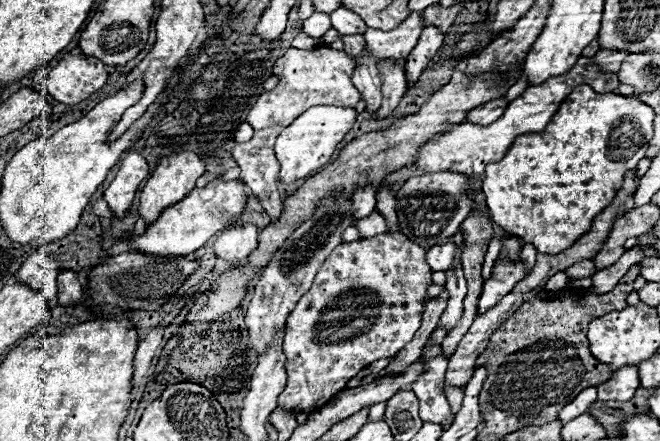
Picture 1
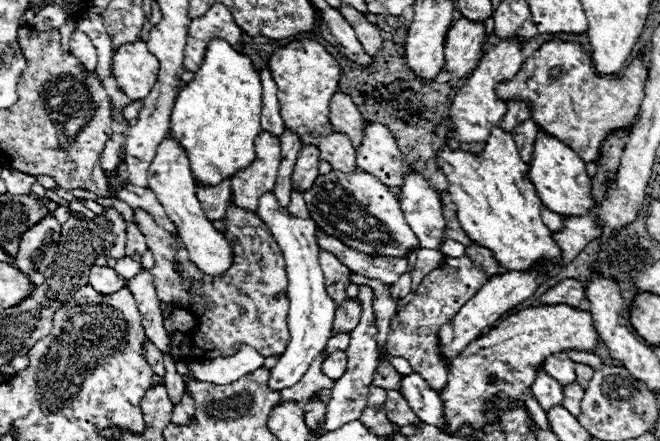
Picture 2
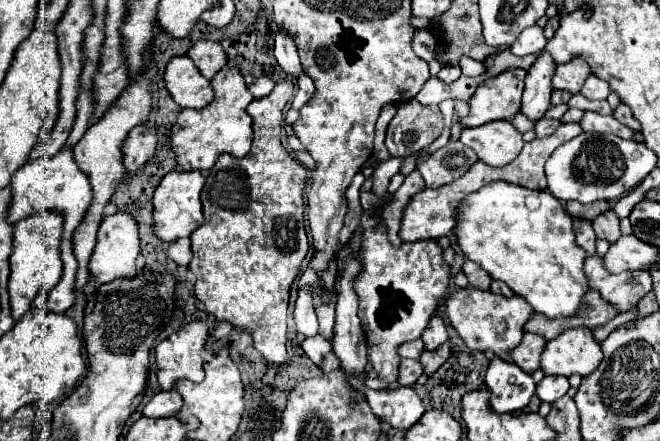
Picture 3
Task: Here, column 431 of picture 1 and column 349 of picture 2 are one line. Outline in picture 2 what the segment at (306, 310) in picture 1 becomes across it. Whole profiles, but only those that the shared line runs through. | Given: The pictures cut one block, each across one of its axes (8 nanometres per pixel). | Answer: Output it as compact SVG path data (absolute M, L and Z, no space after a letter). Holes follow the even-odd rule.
M322 248L318 250L318 260L320 260L320 268L324 272L326 292L334 300L334 308L340 308L344 304L344 300L348 300L346 288L350 286L350 274L352 272L334 254L330 254Z

